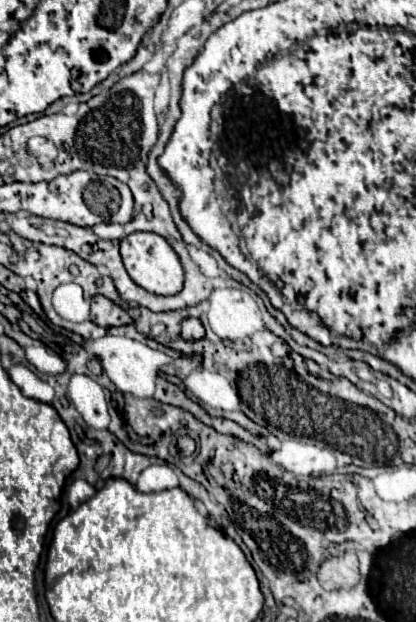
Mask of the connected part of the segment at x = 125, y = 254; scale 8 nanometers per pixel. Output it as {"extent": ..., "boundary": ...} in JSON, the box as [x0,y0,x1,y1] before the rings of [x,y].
{"extent":[120,232,184,296],"boundary":[[[134,232],[130,236],[124,236],[120,240],[120,256],[128,276],[144,290],[152,294],[162,294],[162,296],[172,296],[182,290],[184,286],[182,264],[176,252],[170,248],[170,244],[162,236],[154,232]]]}

